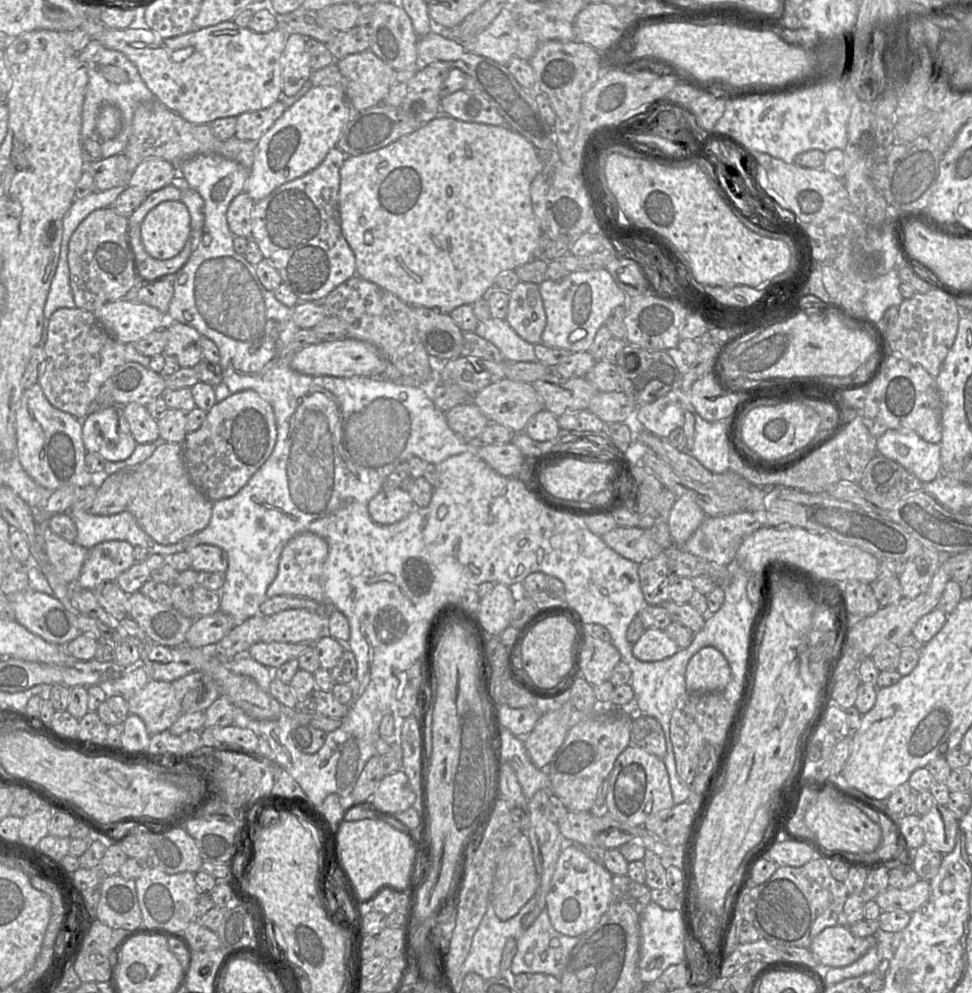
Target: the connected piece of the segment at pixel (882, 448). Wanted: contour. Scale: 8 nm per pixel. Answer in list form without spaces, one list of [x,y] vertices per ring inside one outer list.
[[[890,429],[877,439],[878,454],[889,458],[928,483],[941,473],[941,448],[909,429]]]

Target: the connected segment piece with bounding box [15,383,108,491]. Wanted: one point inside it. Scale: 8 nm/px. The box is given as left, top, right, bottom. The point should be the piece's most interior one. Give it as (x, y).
(50, 448)

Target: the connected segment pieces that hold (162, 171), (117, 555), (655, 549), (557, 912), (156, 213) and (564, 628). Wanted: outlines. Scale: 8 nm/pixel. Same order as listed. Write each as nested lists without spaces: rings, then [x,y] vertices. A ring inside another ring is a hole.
[[[148,158],[135,169],[128,187],[152,193],[171,184],[178,174],[178,168],[172,163],[162,158]]]
[[[110,540],[89,549],[76,585],[93,590],[101,583],[115,581],[134,563],[134,547],[126,541]]]
[[[617,526],[601,538],[619,555],[637,564],[653,559],[663,551],[651,534],[640,527]]]
[[[567,843],[561,850],[546,896],[551,925],[557,932],[570,937],[582,936],[591,930],[606,912],[612,895],[613,875],[579,846],[583,845]]]
[[[164,201],[154,207],[141,224],[141,239],[153,258],[167,260],[178,255],[190,235],[190,214],[182,201]]]
[[[563,616],[548,617],[534,624],[523,637],[518,654],[527,680],[537,687],[554,687],[571,666],[571,647],[575,635],[573,624]]]

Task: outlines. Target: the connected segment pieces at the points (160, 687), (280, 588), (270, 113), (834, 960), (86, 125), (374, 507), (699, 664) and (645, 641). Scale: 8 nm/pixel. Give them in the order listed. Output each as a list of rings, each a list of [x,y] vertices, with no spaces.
[[[150,679],[141,690],[126,698],[129,713],[143,720],[150,735],[169,730],[182,713],[171,682]]]
[[[304,532],[293,537],[284,547],[278,565],[278,572],[266,591],[266,597],[296,595],[308,597],[318,603],[326,601],[324,593],[324,566],[329,547],[326,540],[312,532]]]
[[[282,98],[266,109],[245,112],[237,117],[235,137],[258,141],[287,109]]]
[[[836,925],[821,931],[809,950],[823,970],[848,966],[876,946],[876,936],[856,937],[848,926]]]
[[[91,40],[78,53],[78,59],[84,64],[88,73],[88,84],[82,109],[82,141],[96,137],[96,122],[101,107],[106,104],[114,105],[121,112],[122,129],[115,138],[101,140],[102,158],[123,153],[128,143],[130,126],[136,108],[141,103],[155,100],[155,95],[142,79],[137,67],[123,53],[106,48],[97,40]]]
[[[396,488],[380,491],[368,503],[371,519],[378,525],[390,525],[407,517],[415,508],[409,491]]]
[[[712,646],[696,652],[688,662],[685,682],[688,693],[722,693],[730,681],[730,666],[725,656]]]
[[[646,629],[639,640],[632,644],[633,655],[643,662],[659,661],[679,650],[676,642],[661,629]]]

